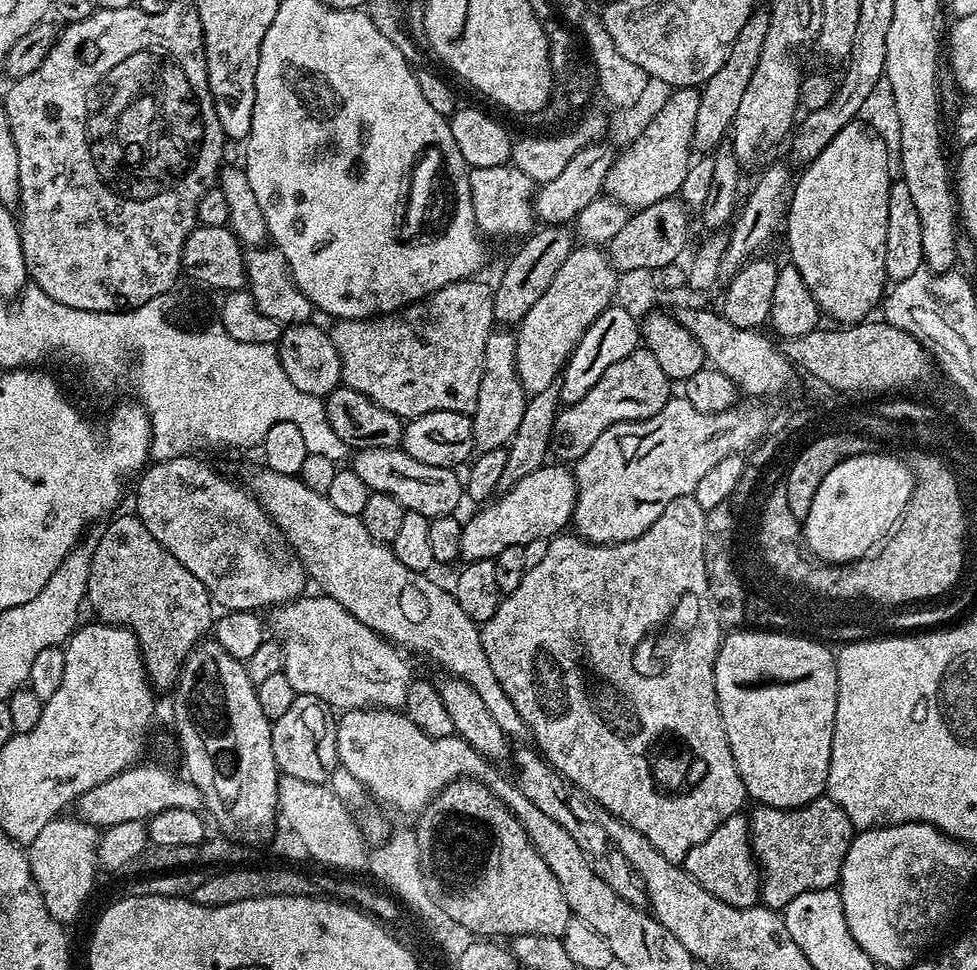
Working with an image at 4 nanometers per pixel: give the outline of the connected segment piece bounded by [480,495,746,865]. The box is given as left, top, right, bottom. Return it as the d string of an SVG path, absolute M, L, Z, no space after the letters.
M695 495L679 496L670 502L670 506L666 506L666 510L662 510L658 522L654 522L650 530L633 540L617 544L590 544L575 534L557 534L548 540L546 558L542 558L538 566L529 568L522 582L518 582L518 590L507 593L501 599L498 610L494 610L494 618L487 620L480 628L482 650L486 650L486 658L490 658L490 667L498 682L502 682L502 690L506 690L510 702L514 702L514 710L522 714L522 722L530 736L532 732L536 739L535 747L544 759L573 789L581 788L594 803L601 804L599 807L603 811L638 830L658 853L679 865L683 865L686 854L690 854L698 842L706 842L706 838L710 838L710 834L714 834L714 830L718 830L726 818L737 815L746 801L744 783L722 726L714 686L714 666L722 631L716 620L712 620L715 613L708 609L709 599L706 595L708 579L706 562L703 561L703 543L706 542L707 517L706 509L698 506Z

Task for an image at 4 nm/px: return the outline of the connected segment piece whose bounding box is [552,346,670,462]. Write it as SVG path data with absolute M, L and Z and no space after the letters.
M643 346L637 348L629 356L622 358L622 362L614 362L614 366L610 366L610 370L606 370L606 374L598 378L598 383L583 398L578 398L578 402L561 407L552 431L555 455L557 452L561 456L557 457L564 462L578 461L582 458L582 454L586 454L586 450L590 450L590 446L594 446L598 434L602 434L610 426L626 424L629 420L645 420L658 414L658 410L662 410L662 406L666 406L666 402L670 399L668 387L670 381L662 366L658 366L658 358L654 358L654 354L650 354Z

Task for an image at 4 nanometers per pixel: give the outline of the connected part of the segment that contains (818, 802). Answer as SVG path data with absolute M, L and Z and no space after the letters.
M823 795L797 808L756 806L753 809L750 835L762 869L760 898L765 907L782 910L798 894L839 885L842 862L846 862L854 829L838 802Z

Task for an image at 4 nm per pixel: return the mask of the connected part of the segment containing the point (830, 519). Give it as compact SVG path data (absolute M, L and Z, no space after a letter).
M866 450L861 456L838 462L838 466L834 466L834 470L830 470L830 474L820 480L818 491L814 493L814 502L810 502L810 510L802 521L802 544L817 561L825 565L848 566L867 557L870 546L888 533L886 522L891 522L896 513L903 512L910 498L913 469L901 458L899 460L896 456L876 451Z

